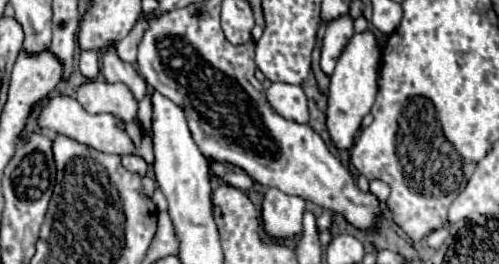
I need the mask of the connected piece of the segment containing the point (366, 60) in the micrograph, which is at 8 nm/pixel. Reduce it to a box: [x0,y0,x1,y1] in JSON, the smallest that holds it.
[326,33,380,149]

